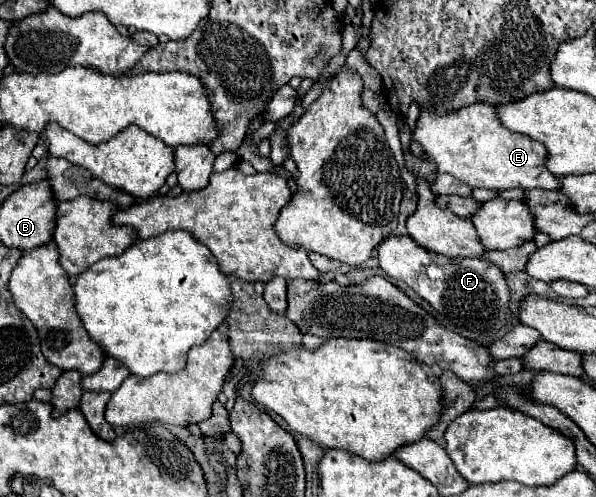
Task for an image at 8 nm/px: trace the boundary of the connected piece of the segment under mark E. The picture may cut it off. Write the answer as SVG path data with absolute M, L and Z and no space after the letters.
M473 104L465 106L447 114L439 114L431 108L421 108L421 114L415 122L413 128L413 140L421 144L425 156L437 164L437 172L449 174L463 184L471 188L491 188L491 190L503 190L503 188L543 188L543 190L557 190L559 178L555 178L547 168L545 168L545 158L547 150L543 148L541 142L531 140L525 134L511 132L501 126L501 122L495 116L495 106L487 104Z

